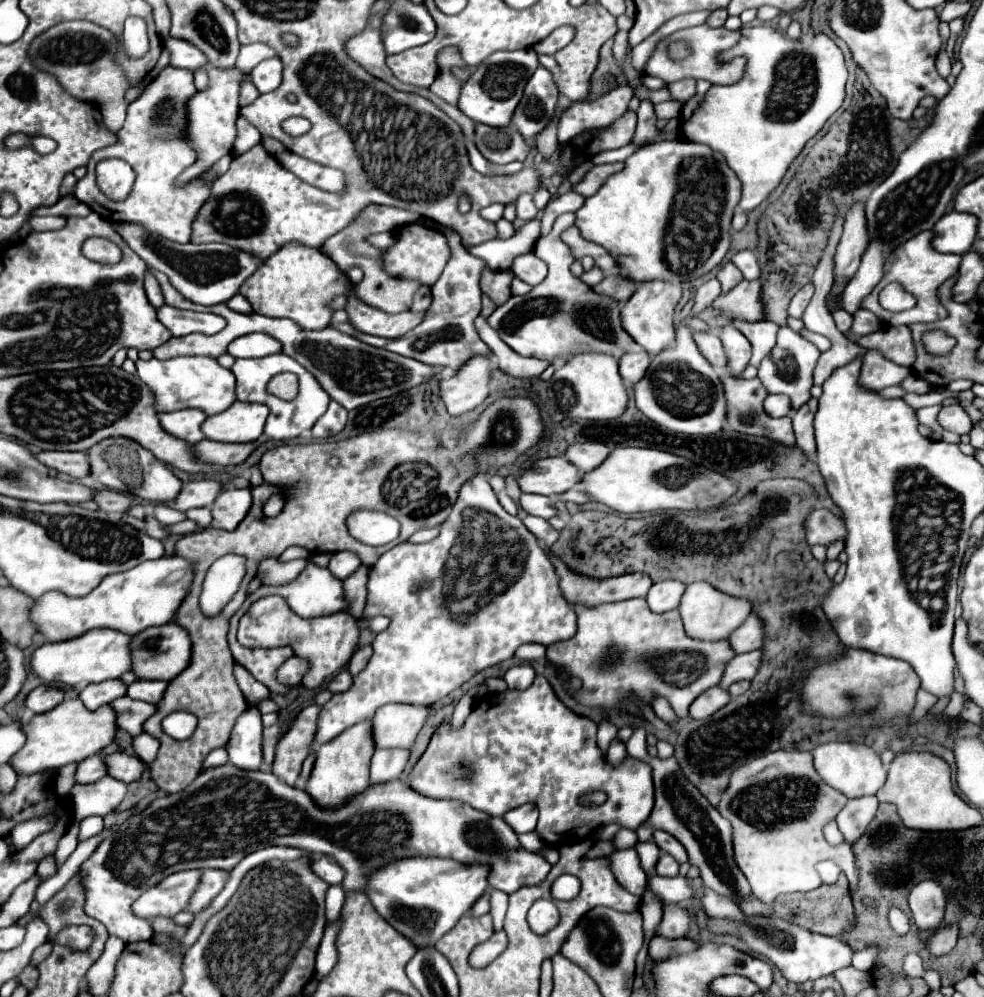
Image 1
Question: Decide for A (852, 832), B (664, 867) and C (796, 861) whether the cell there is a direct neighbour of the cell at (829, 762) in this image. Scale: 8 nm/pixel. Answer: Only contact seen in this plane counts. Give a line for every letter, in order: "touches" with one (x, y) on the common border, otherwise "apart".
A: touches (862, 796)
B: apart
C: touches (829, 784)

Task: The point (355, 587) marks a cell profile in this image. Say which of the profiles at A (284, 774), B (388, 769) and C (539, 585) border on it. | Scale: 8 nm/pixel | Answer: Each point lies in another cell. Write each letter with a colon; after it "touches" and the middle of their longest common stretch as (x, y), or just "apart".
A: apart
B: apart
C: touches (366, 593)

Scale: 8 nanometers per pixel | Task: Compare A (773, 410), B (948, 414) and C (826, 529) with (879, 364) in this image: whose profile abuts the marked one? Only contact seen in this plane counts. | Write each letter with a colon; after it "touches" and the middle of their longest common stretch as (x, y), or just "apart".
A: apart
B: apart
C: apart

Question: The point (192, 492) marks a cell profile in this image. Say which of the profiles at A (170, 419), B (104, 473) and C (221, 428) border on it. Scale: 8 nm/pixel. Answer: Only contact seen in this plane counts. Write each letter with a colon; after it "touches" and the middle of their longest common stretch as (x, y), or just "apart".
A: apart
B: touches (177, 493)
C: apart

